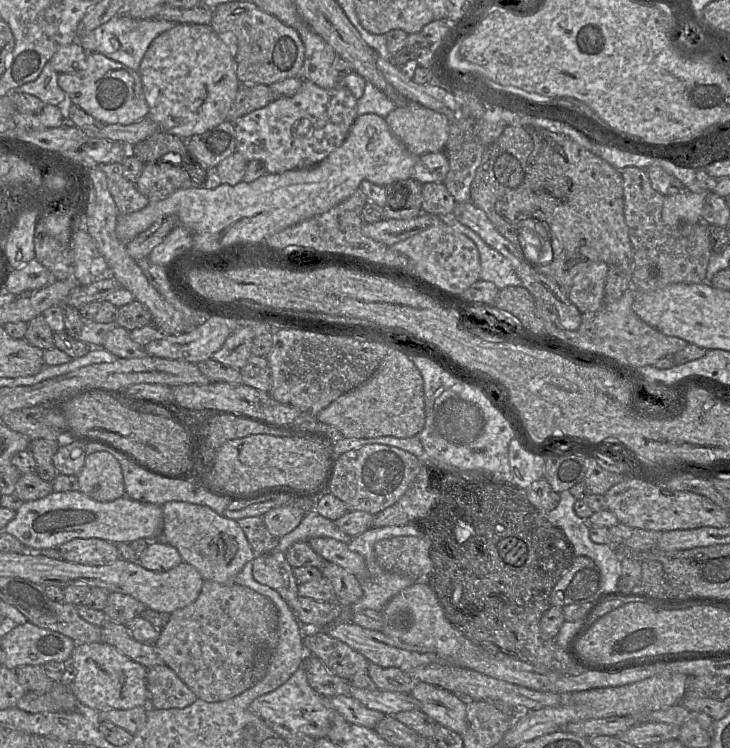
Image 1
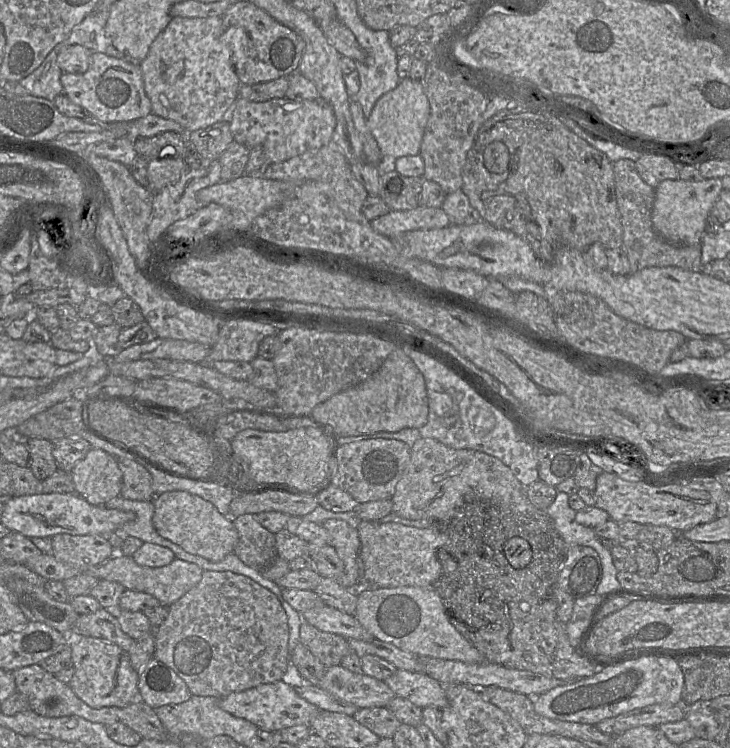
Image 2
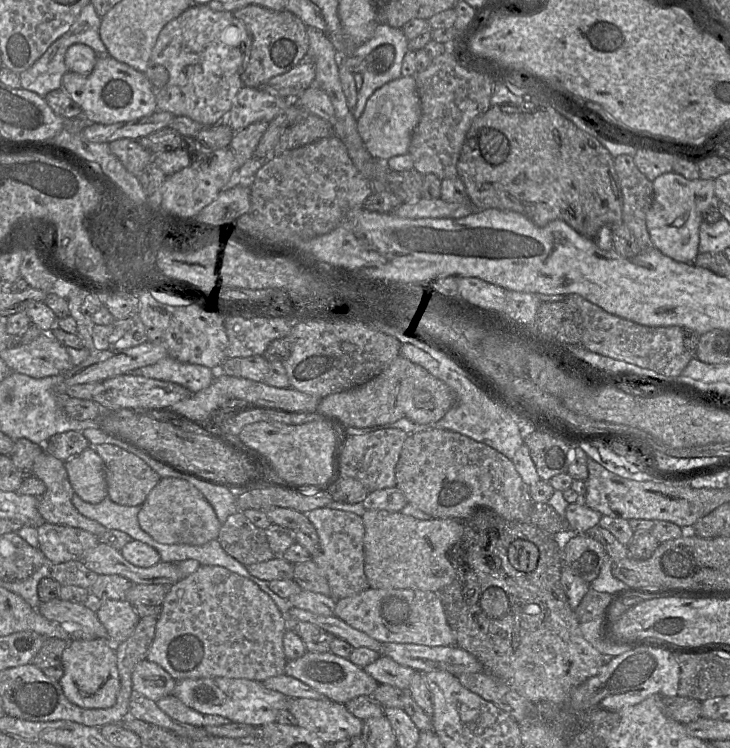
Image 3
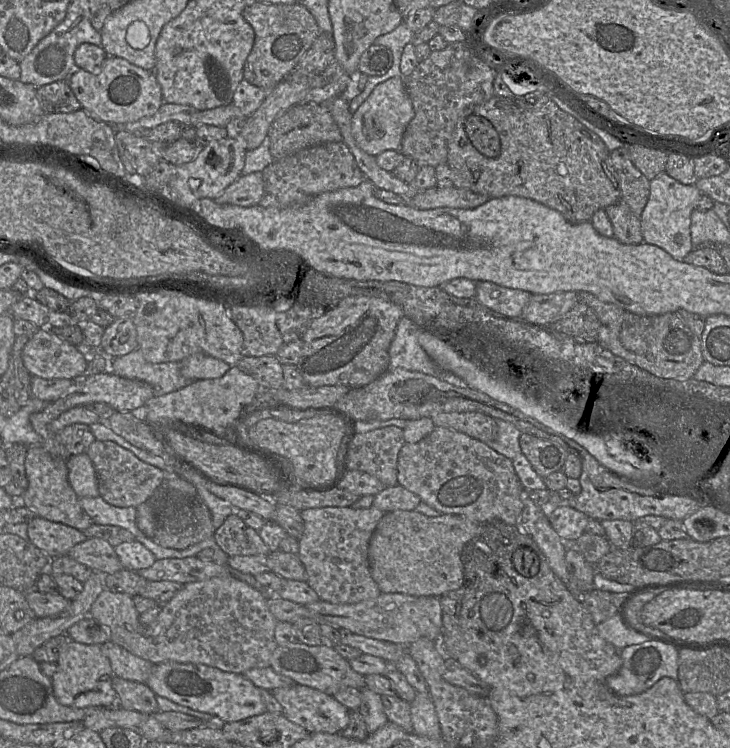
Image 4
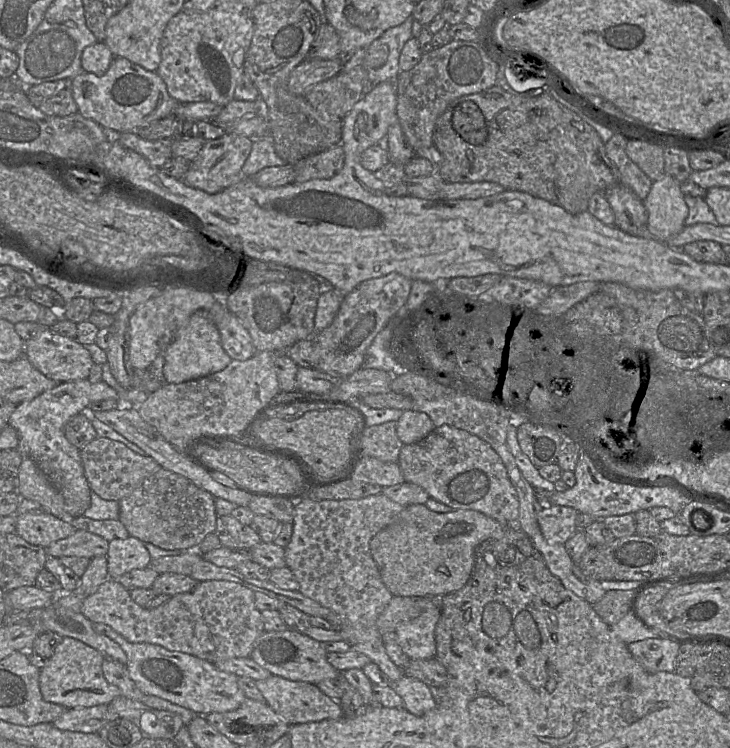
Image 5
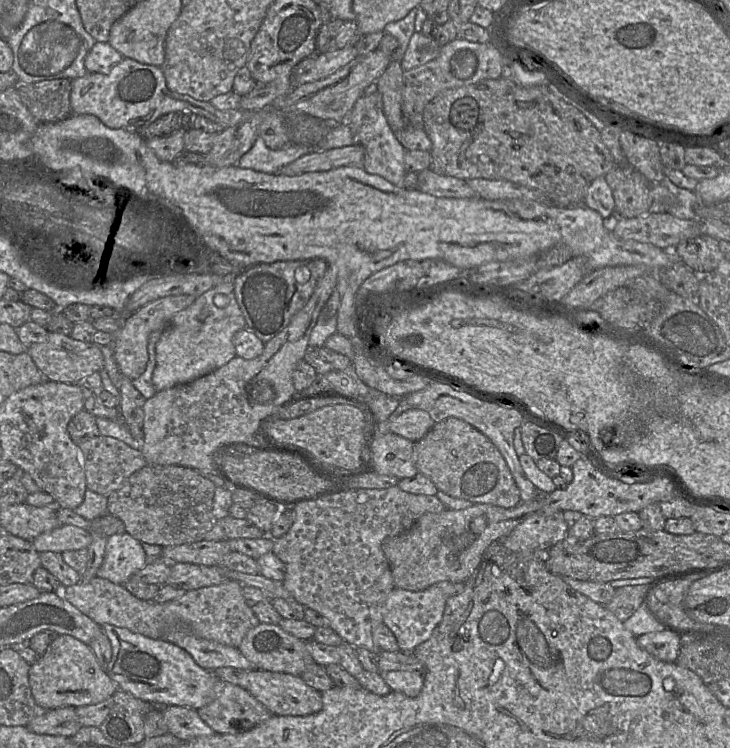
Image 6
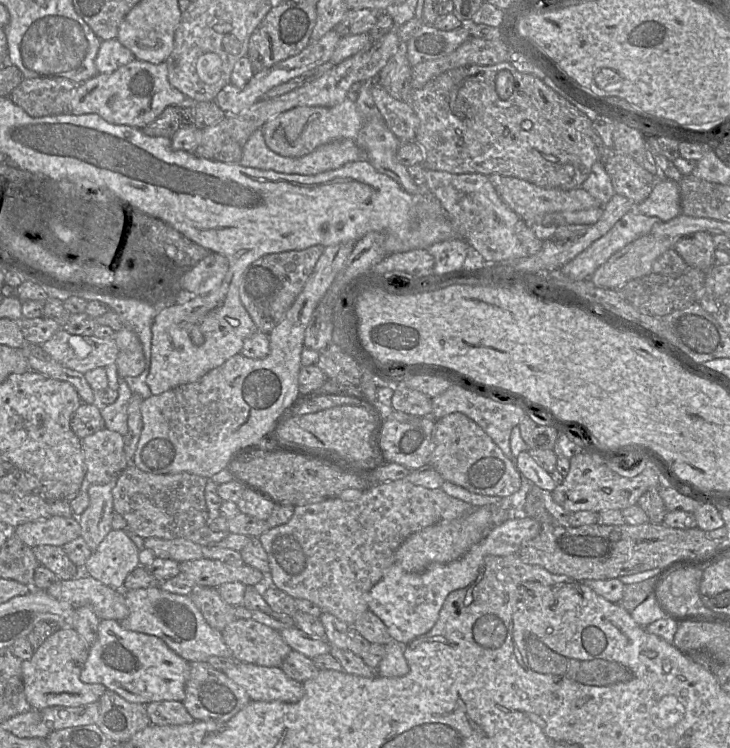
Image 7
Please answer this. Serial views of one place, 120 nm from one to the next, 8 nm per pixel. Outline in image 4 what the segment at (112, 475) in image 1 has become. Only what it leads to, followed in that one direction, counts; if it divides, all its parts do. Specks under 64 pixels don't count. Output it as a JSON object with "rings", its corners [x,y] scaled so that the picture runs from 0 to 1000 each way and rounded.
{"rings":[[[118,606],[96,610],[90,622],[93,643],[108,666],[136,663],[130,626]]]}

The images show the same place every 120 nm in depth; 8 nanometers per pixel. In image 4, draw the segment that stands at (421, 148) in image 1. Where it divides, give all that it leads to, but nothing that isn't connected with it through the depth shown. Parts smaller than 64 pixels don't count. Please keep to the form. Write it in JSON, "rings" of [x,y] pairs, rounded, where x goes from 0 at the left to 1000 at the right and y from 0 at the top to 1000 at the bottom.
{"rings":[[[551,102],[519,111],[482,152],[481,174],[488,193],[503,206],[516,209],[529,201],[548,201],[551,182],[567,156],[567,146]]]}

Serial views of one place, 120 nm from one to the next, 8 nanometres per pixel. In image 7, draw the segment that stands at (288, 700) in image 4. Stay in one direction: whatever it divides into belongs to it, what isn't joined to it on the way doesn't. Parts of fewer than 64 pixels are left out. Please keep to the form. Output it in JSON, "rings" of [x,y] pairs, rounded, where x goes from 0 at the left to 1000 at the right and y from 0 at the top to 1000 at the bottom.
{"rings":[[[319,884],[318,890],[305,898],[319,912],[330,917],[345,937],[405,940],[416,929],[415,914],[395,905],[384,892],[366,892],[333,884]]]}

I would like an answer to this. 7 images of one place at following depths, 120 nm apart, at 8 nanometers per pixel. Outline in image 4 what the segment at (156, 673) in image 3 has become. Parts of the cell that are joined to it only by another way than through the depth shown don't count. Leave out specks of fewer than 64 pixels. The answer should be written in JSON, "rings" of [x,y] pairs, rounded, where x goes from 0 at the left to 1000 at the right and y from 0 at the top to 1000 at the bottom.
{"rings":[[[152,856],[137,865],[151,884],[156,904],[200,914],[210,896],[208,885],[181,874]]]}

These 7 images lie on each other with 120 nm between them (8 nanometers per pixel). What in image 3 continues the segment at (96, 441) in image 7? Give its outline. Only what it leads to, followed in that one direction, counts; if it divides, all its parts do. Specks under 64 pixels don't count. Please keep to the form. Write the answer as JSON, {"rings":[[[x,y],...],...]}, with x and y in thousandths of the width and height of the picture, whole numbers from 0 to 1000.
{"rings":[[[136,594],[129,602],[144,622],[148,664],[171,676],[193,676],[219,636],[186,608],[155,594]]]}

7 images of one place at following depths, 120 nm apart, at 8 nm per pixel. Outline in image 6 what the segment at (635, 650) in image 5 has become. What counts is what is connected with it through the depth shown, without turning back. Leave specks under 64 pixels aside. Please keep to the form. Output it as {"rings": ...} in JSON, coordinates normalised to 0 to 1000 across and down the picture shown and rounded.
{"rings":[[[911,840],[877,849],[871,852],[871,858],[899,881],[914,886],[926,885],[933,866],[933,852]]]}

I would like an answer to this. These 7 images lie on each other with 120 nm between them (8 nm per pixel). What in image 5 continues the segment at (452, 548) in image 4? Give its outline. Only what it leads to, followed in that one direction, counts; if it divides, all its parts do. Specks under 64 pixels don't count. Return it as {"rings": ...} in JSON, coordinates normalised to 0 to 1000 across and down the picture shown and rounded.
{"rings":[[[563,674],[507,722],[507,739],[522,774],[538,797],[599,799],[630,789],[645,771],[651,754],[651,737],[662,723],[685,715],[690,702],[684,697],[645,680],[626,680],[599,686],[581,674]]]}

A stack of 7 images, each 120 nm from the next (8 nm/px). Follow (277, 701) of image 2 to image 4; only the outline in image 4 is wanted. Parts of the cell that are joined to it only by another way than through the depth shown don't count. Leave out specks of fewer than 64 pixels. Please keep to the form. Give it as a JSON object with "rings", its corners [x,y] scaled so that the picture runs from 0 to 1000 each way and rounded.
{"rings":[[[240,884],[211,888],[200,914],[214,929],[266,949],[286,953],[305,965],[329,964],[367,951],[358,932],[356,920],[333,901],[305,897],[281,888]]]}

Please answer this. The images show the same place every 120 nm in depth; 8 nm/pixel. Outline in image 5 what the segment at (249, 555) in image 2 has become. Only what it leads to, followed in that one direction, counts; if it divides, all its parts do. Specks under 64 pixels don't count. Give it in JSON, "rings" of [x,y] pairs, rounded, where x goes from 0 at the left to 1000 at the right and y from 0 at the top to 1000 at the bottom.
{"rings":[[[316,689],[299,690],[296,710],[304,730],[344,734],[359,725],[342,702],[327,698]]]}

